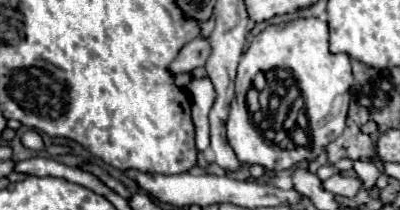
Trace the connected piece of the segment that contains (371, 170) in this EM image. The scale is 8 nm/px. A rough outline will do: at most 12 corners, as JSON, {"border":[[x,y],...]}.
{"border":[[354,159],[354,171],[370,189],[380,169],[372,161]]}

